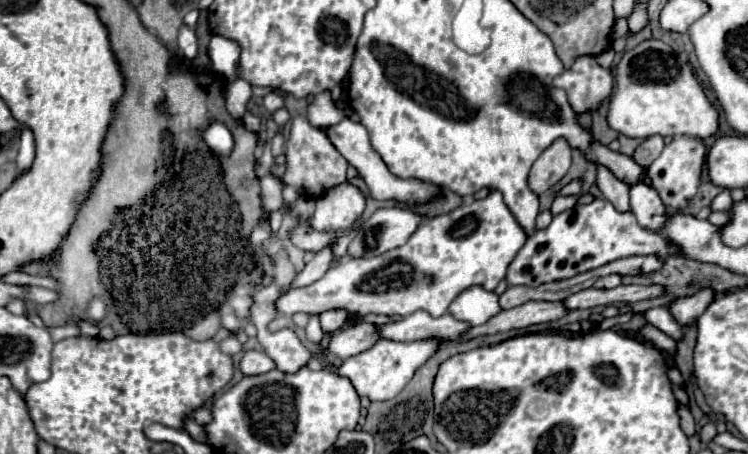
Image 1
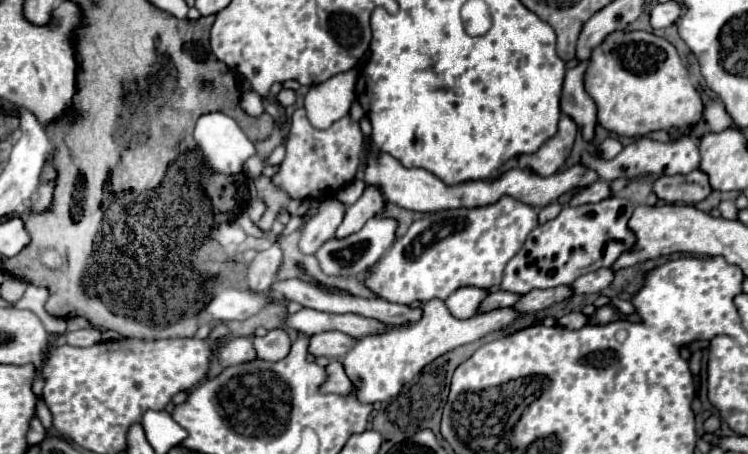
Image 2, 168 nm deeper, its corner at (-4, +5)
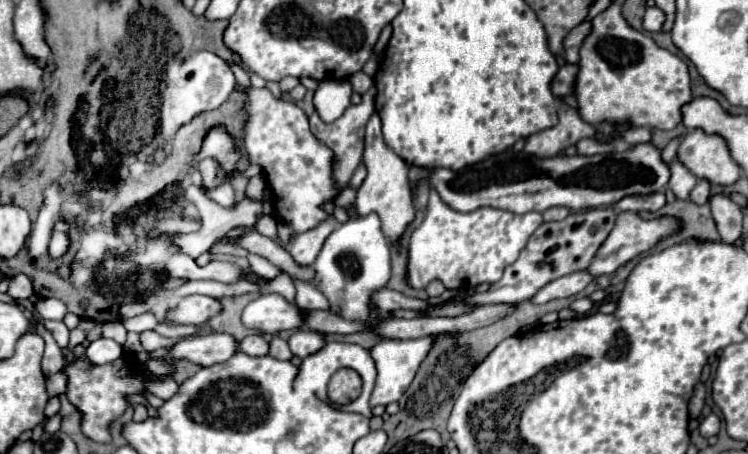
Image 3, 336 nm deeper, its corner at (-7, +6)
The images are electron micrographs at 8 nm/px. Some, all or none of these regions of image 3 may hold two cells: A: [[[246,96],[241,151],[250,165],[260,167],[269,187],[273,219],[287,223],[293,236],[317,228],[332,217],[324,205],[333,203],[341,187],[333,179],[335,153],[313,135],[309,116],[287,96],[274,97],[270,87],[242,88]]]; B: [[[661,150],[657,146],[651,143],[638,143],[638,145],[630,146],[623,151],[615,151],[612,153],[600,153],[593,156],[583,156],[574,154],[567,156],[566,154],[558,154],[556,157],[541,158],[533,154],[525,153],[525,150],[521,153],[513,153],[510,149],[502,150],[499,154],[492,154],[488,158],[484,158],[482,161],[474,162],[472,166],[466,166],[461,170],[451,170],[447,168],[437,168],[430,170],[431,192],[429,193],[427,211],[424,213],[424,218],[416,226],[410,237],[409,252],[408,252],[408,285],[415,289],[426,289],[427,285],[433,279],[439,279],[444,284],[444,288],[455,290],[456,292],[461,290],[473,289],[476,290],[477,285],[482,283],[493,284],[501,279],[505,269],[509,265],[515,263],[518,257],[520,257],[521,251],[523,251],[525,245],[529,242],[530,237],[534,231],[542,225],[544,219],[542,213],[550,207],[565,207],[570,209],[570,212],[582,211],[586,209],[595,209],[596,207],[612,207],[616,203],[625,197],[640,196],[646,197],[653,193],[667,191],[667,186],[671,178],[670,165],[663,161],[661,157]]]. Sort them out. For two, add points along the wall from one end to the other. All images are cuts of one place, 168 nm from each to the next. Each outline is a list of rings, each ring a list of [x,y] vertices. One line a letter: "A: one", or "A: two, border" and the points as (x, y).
A: one
B: two, border (431, 187), (446, 204), (459, 211), (487, 205), (517, 213), (530, 210), (541, 213)

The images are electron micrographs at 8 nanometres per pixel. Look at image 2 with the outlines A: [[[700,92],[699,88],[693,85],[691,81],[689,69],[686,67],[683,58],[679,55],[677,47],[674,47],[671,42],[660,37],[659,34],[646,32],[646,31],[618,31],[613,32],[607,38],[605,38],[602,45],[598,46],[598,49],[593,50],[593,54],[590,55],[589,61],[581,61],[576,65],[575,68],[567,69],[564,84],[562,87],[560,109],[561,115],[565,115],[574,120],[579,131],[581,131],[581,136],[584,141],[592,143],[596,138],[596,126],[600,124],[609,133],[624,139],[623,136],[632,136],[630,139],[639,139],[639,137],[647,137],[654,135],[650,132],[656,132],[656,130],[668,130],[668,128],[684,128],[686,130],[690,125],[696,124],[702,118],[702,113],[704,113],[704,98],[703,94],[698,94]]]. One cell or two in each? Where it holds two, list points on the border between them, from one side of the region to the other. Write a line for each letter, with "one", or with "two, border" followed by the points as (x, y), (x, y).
A: two, border (588, 62), (584, 73), (584, 89), (593, 99), (597, 108), (597, 121), (599, 123)

